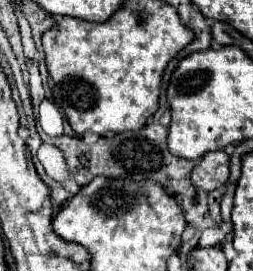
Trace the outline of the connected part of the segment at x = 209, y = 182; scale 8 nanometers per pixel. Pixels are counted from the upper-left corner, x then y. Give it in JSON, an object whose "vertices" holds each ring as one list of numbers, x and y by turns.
{"vertices":[[208,151,192,169,192,185,202,191,214,191,228,181,230,157,226,151]]}

